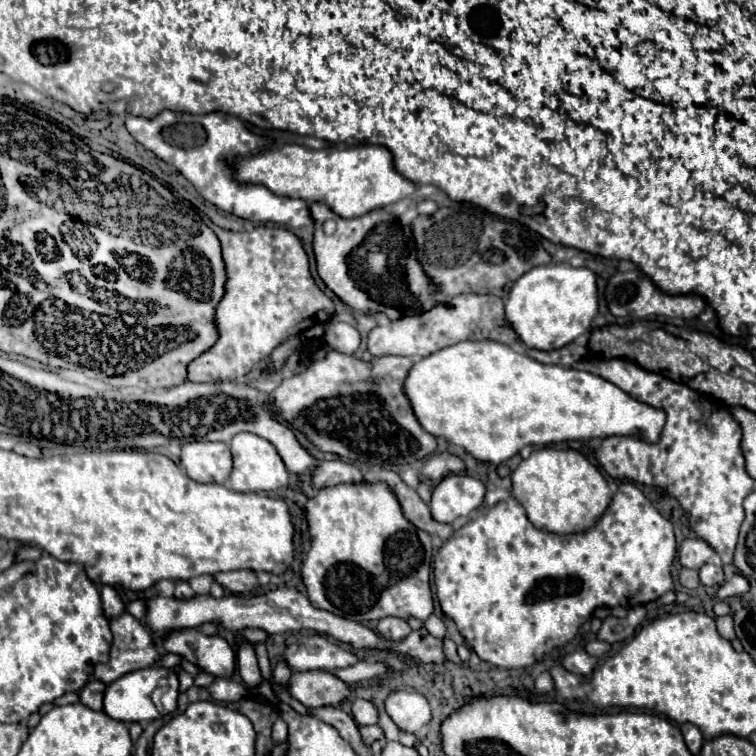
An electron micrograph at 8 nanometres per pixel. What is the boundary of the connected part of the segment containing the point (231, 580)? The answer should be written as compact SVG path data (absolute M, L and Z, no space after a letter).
M226 571L226 573L216 573L214 581L220 583L224 589L240 595L248 593L258 585L258 577L254 571Z

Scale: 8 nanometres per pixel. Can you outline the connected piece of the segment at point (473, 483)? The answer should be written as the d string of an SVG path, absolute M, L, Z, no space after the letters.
M448 475L432 493L432 517L440 523L452 523L458 517L468 517L484 503L484 493L486 487L482 481L470 475Z

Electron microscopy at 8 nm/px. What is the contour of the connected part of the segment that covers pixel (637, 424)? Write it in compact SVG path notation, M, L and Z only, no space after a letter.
M490 339L460 341L416 361L404 381L404 393L424 431L464 447L478 461L488 461L494 465L508 461L526 445L550 445L592 437L604 439L610 435L632 435L652 443L660 437L666 421L664 411L632 399L628 393L598 375L544 365L536 359L516 353L508 345Z

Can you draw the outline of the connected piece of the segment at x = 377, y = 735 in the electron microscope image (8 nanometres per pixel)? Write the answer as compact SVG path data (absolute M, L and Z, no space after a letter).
M378 725L360 727L360 733L362 733L362 739L364 739L364 743L368 743L368 745L372 745L374 741L378 741L378 739L382 739L382 737L384 737L384 731L382 731L382 727L378 727Z

